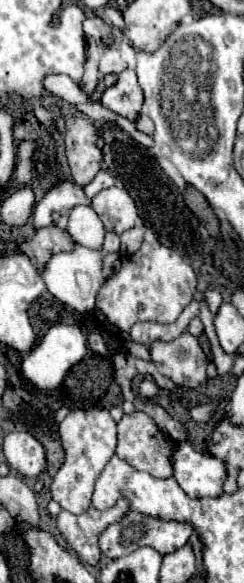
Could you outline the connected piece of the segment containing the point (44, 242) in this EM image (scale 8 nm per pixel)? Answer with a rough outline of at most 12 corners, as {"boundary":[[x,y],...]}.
{"boundary":[[56,224],[36,228],[16,246],[40,270],[52,252],[72,248]]}

